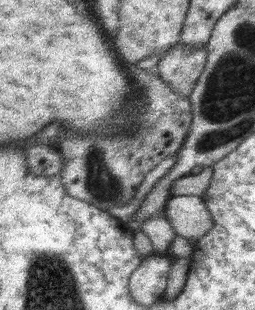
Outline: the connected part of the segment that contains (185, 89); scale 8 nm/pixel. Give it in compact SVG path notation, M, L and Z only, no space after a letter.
M181 41L161 56L154 72L173 93L188 97L199 79L206 57L206 47L187 47Z

